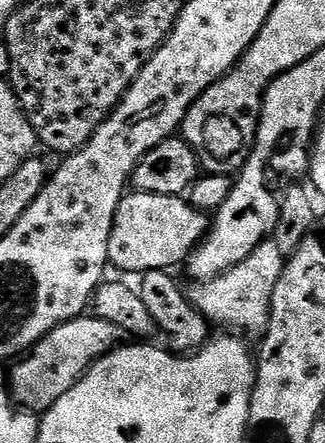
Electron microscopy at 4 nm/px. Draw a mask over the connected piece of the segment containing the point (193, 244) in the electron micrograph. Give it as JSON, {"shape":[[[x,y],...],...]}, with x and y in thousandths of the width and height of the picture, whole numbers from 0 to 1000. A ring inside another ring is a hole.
{"shape":[[[400,431],[366,456],[366,474],[354,483],[354,501],[335,540],[335,594],[372,614],[422,614],[443,619],[465,609],[542,607],[542,596],[566,598],[591,569],[634,535],[649,497],[628,479],[615,479],[578,449],[551,442],[505,442],[502,438],[440,438]]]}

